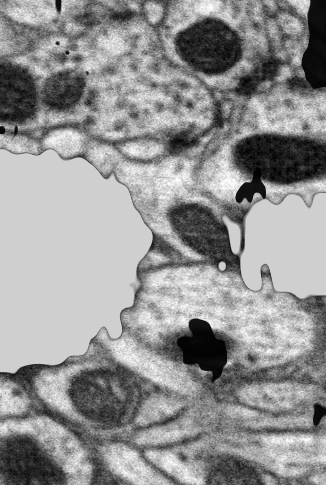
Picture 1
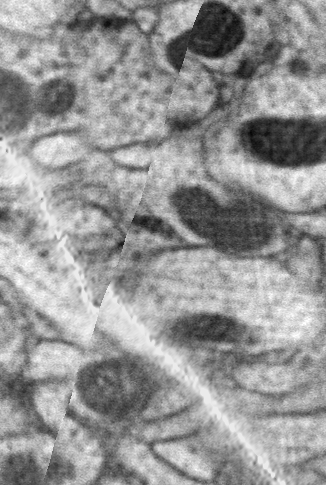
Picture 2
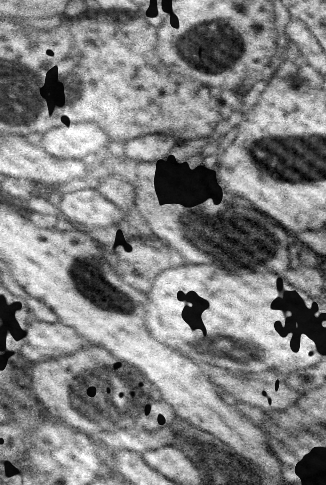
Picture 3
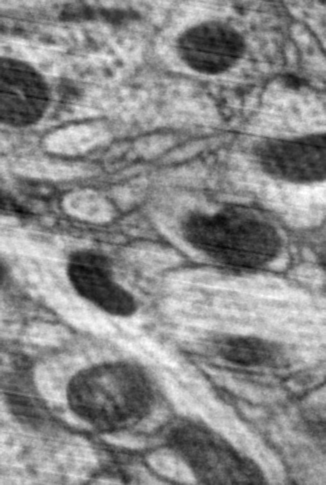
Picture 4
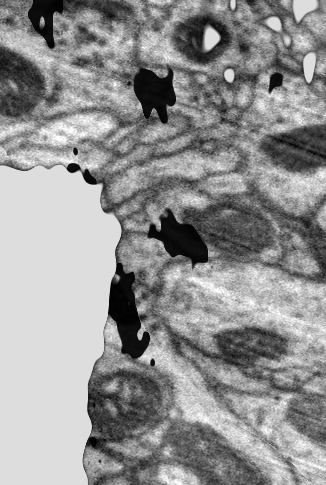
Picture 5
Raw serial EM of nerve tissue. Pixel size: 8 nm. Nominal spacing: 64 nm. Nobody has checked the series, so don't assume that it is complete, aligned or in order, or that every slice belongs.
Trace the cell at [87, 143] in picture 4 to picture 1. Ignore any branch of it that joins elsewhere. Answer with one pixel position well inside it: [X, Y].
[60, 146]

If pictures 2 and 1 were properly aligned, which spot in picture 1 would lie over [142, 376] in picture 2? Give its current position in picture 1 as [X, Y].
[132, 384]

